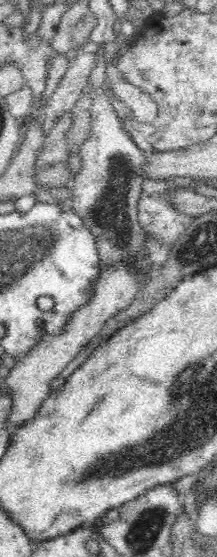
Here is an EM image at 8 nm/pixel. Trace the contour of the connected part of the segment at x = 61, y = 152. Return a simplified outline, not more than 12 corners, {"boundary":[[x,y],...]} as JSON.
{"boundary":[[72,111],[53,124],[37,155],[36,170],[67,164]]}

